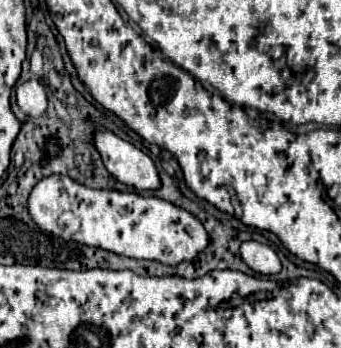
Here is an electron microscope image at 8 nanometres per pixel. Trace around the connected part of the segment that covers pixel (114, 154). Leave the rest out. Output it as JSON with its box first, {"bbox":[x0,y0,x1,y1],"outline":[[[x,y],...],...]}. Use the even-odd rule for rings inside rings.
{"bbox":[96,131,162,191],"outline":[[[110,131],[96,133],[96,149],[102,155],[106,169],[124,185],[138,191],[160,189],[162,181],[154,161],[136,149],[132,143],[116,137]]]}

